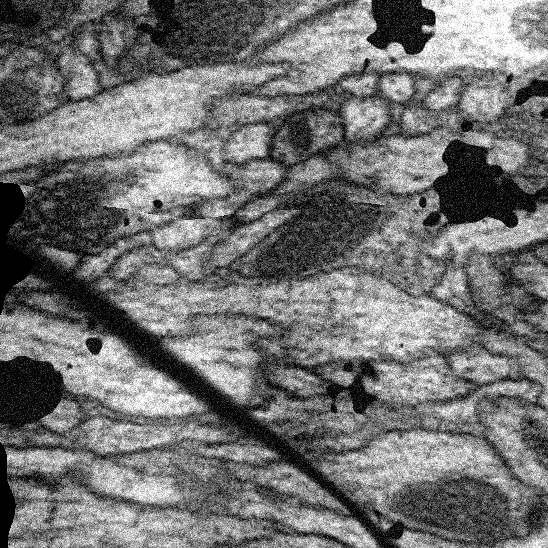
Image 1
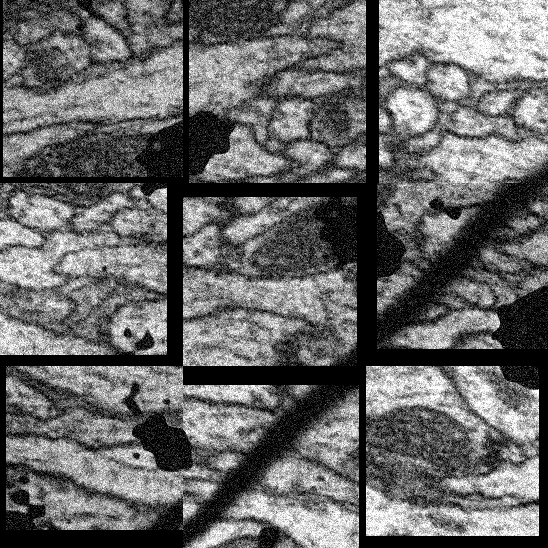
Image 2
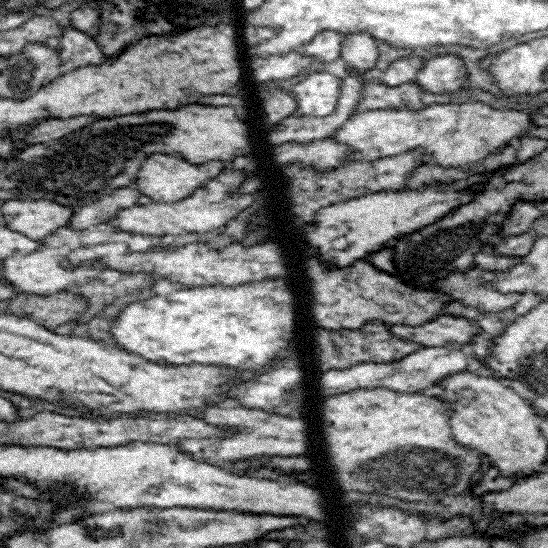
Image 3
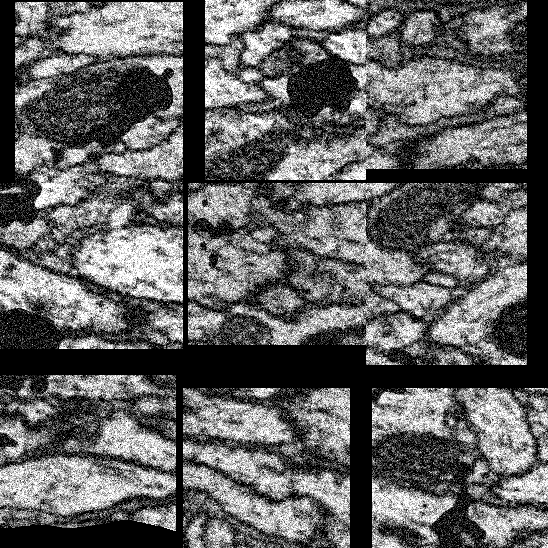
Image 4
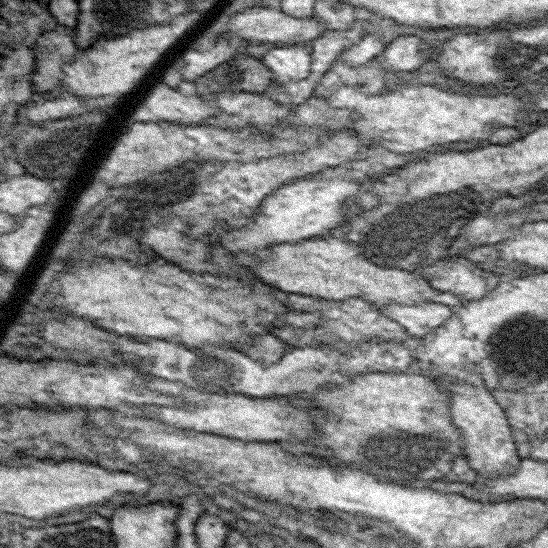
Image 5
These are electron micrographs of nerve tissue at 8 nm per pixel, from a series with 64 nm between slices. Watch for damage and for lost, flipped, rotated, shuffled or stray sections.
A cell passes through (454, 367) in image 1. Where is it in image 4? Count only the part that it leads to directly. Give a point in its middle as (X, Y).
(420, 300)

